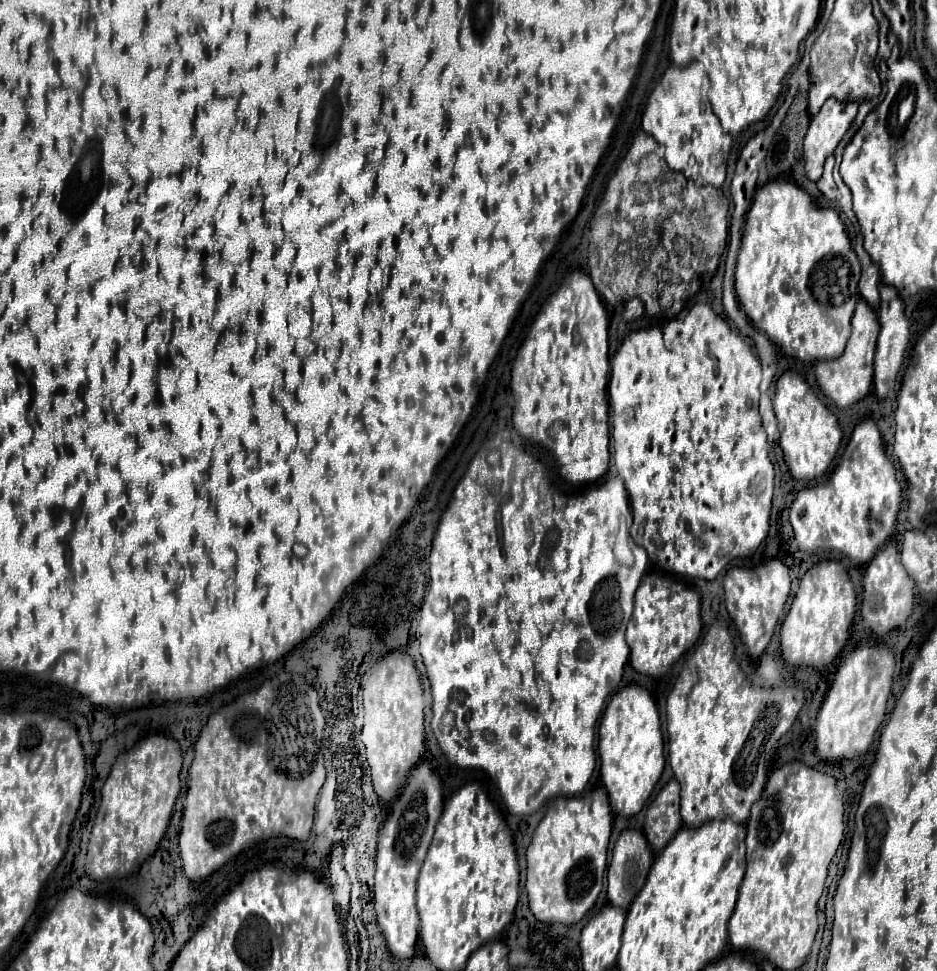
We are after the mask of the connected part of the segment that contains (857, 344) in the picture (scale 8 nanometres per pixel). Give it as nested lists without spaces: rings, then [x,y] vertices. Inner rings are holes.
[[[860,299],[852,317],[852,335],[848,339],[846,351],[838,359],[822,359],[816,363],[816,379],[822,393],[842,409],[860,401],[872,389],[872,355],[876,353],[878,331],[880,325],[878,325],[876,311],[866,307],[864,299]]]

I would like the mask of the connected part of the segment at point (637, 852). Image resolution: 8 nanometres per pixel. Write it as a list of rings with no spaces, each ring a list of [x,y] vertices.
[[[624,829],[620,833],[608,865],[608,901],[612,905],[628,909],[646,881],[652,855],[652,847],[642,831]]]

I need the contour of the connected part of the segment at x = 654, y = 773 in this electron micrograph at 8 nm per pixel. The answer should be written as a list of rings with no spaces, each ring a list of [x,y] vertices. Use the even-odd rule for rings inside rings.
[[[630,683],[608,701],[598,729],[600,777],[608,791],[610,805],[620,815],[636,815],[650,797],[664,769],[664,739],[660,717],[650,693]]]

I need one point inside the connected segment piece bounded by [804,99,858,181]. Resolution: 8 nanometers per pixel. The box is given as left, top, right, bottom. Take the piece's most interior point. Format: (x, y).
(826, 128)

